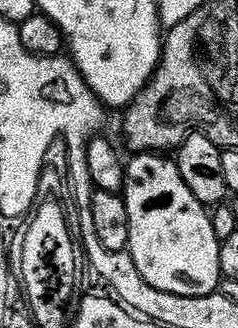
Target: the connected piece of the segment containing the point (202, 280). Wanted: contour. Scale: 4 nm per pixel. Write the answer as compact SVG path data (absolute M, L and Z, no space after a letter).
M138 152L127 157L124 166L122 195L128 215L128 246L138 274L160 292L179 296L208 296L217 291L222 277L219 270L221 241L214 236L211 218L205 205L190 194L190 186L182 182L182 174L176 169L175 159L154 152Z

